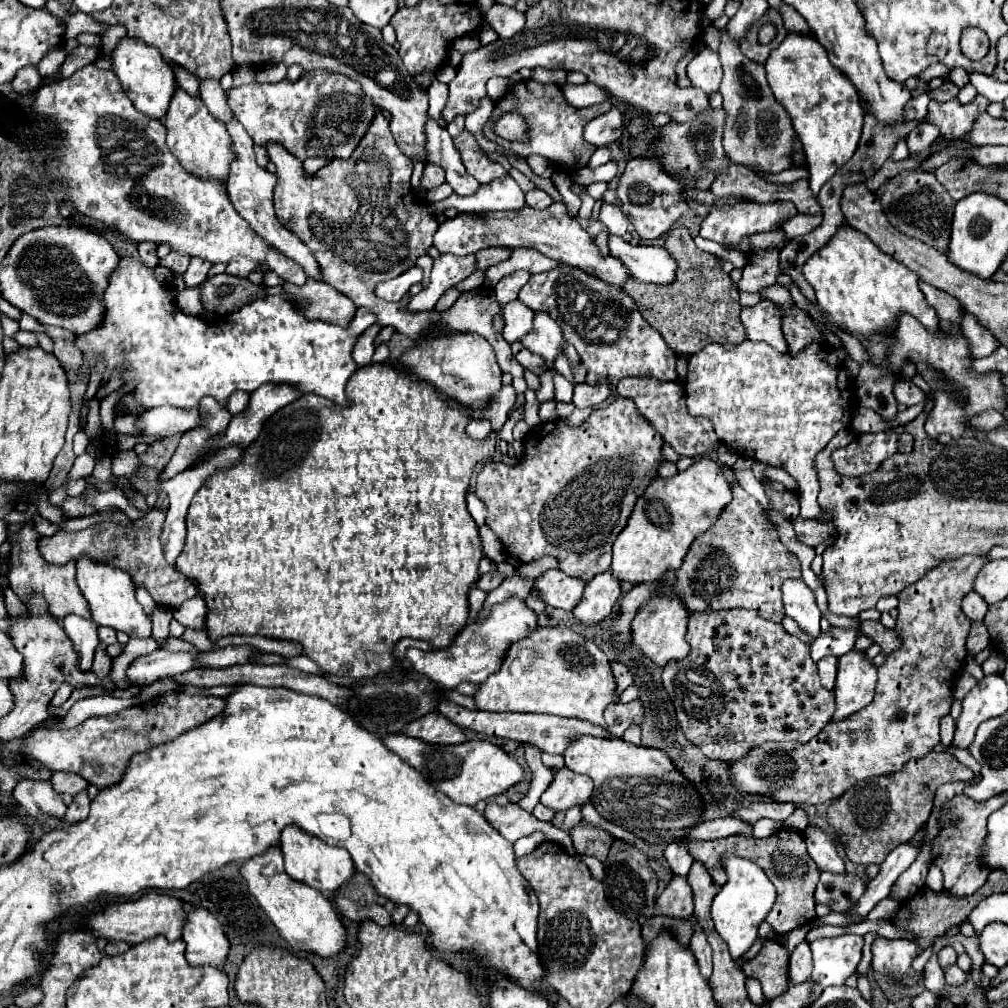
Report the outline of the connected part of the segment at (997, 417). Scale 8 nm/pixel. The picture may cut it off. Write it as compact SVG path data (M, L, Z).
M987 410L987 412L983 412L983 414L973 416L971 424L977 426L977 428L981 428L981 430L991 430L991 428L997 428L997 426L1005 424L1005 418L1003 418L1001 412L997 412L997 410Z

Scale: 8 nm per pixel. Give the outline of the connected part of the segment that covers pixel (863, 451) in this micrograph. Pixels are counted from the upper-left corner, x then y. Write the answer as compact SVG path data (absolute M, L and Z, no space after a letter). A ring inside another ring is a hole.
M883 430L877 434L859 434L847 448L833 452L835 470L843 476L861 476L879 468L879 464L897 452L897 434Z

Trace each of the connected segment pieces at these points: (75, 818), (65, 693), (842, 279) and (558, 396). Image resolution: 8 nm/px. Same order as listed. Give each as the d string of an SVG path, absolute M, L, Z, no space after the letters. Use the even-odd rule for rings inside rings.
M81 792L81 794L73 796L73 802L67 806L65 820L69 820L69 822L79 822L79 820L85 818L87 814L89 814L89 796L87 796L87 792Z
M63 684L63 686L61 686L57 692L55 692L49 704L54 707L61 706L70 697L73 689L74 688L72 686Z
M841 224L835 236L803 264L803 276L815 288L817 302L831 320L855 336L891 332L901 312L913 314L929 330L939 328L935 310L919 292L919 276L883 254L863 232L849 228L849 224Z
M559 374L553 376L553 382L555 382L555 400L559 400L559 402L571 402L573 384L569 380L565 380L563 376L559 376Z

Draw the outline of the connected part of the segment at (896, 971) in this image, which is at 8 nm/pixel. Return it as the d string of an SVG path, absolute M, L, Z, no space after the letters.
M877 936L873 942L873 970L889 978L891 984L901 988L915 988L923 984L923 972L913 968L913 960L921 954L921 948L905 938L887 940Z

